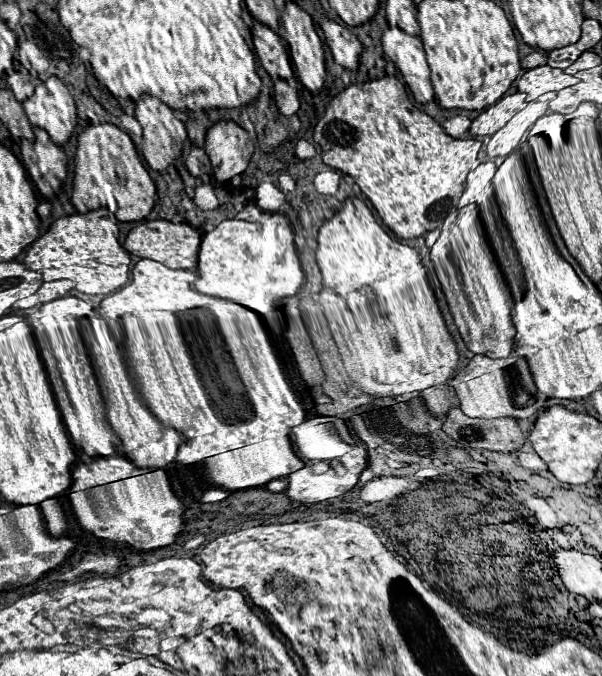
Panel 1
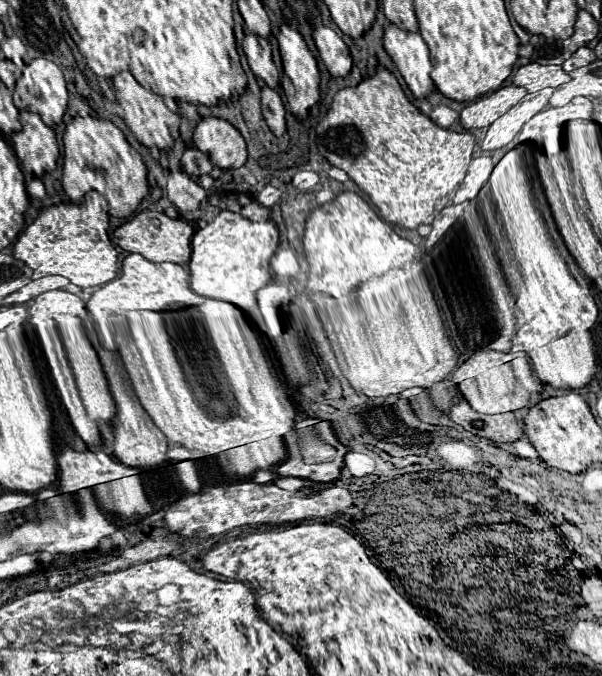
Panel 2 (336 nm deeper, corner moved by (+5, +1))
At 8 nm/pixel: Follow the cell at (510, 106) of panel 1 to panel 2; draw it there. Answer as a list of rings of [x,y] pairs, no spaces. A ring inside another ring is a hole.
[[[514,85],[500,87],[498,91],[468,103],[460,113],[460,125],[466,131],[478,129],[478,127],[490,127],[500,115],[504,115],[510,107],[514,107],[524,95],[526,95],[524,87],[514,87]]]

